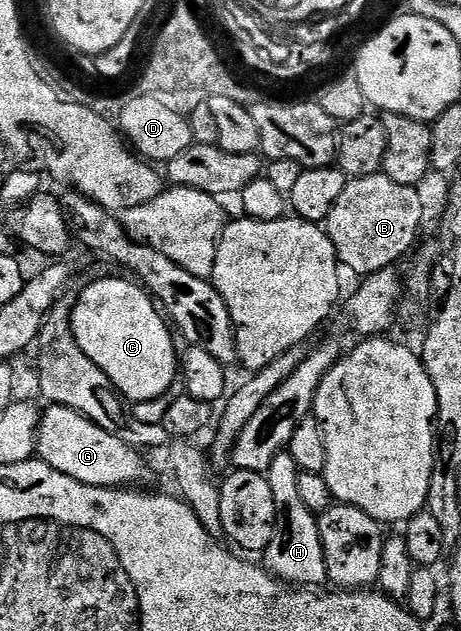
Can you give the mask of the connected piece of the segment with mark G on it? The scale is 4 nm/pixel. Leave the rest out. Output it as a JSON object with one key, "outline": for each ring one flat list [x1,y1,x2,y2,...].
{"outline":[[49,404,47,408,41,412,36,436,39,460,70,479,103,489,143,486,140,484,148,477,148,465,143,455,135,449,135,444,98,427,91,419,70,407]]}

